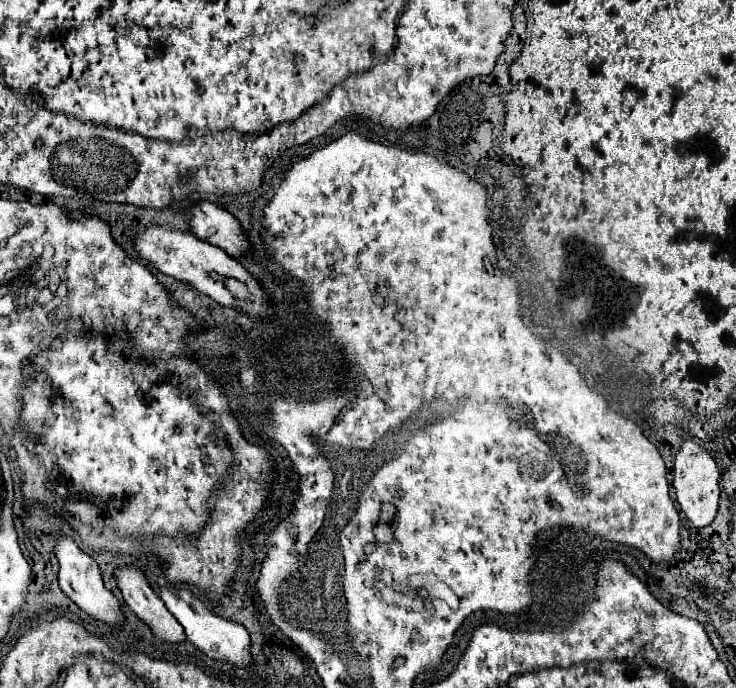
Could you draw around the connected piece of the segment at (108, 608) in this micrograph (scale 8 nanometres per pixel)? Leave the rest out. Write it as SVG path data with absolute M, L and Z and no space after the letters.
M60 536L56 540L56 558L60 562L60 572L58 572L58 580L60 580L60 588L62 592L80 608L84 610L88 616L110 624L112 628L122 628L124 626L124 612L122 612L122 604L118 602L118 598L104 588L102 582L102 574L98 564L94 562L92 556L84 554L70 538Z

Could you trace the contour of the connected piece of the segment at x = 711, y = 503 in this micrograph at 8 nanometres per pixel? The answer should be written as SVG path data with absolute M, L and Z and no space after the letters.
M684 438L680 452L676 454L674 460L674 480L672 486L676 488L676 502L682 508L682 512L686 514L686 518L690 520L692 526L696 528L704 528L708 526L718 510L718 496L720 496L720 486L718 486L718 466L716 462L710 458L710 454L696 444L690 438Z

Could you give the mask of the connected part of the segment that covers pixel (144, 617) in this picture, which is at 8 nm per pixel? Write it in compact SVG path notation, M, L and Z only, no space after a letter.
M130 566L130 568L118 568L116 570L118 588L122 590L124 602L130 606L136 616L152 628L152 634L168 644L184 642L184 630L180 622L166 610L160 596L148 586L144 574Z

